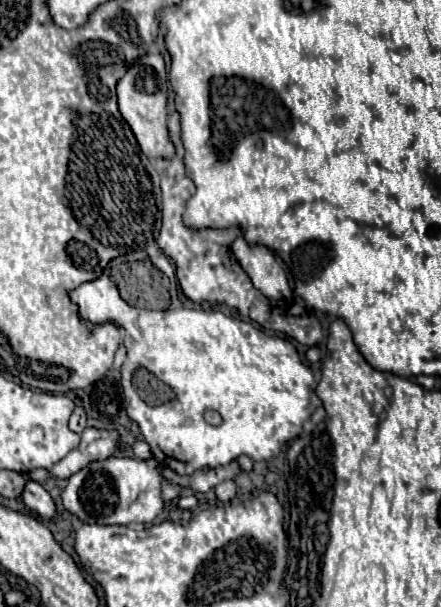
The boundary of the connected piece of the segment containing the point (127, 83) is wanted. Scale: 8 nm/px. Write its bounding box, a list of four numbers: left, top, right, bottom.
[117,53,175,157]

